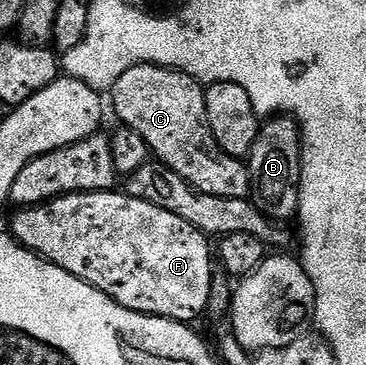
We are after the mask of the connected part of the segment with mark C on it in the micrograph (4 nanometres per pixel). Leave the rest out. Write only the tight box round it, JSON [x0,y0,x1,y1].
[113,63,251,199]

